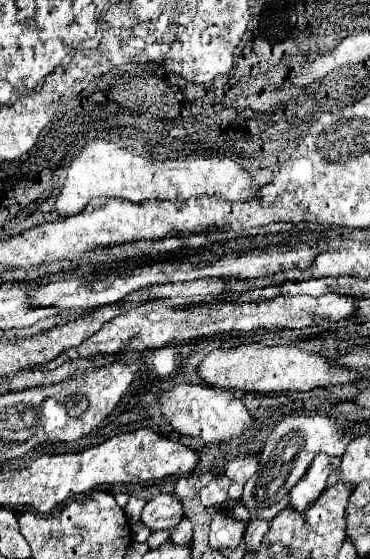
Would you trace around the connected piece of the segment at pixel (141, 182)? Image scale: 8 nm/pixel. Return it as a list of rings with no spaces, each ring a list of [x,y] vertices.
[[[93,138],[67,168],[67,176],[55,206],[57,214],[65,218],[77,214],[93,198],[123,198],[133,204],[141,204],[143,200],[169,200],[181,204],[191,196],[203,194],[217,196],[221,200],[249,200],[253,192],[257,190],[251,188],[249,172],[231,158],[187,156],[175,160],[151,160],[131,152],[117,154],[117,146],[113,146],[109,140]]]

